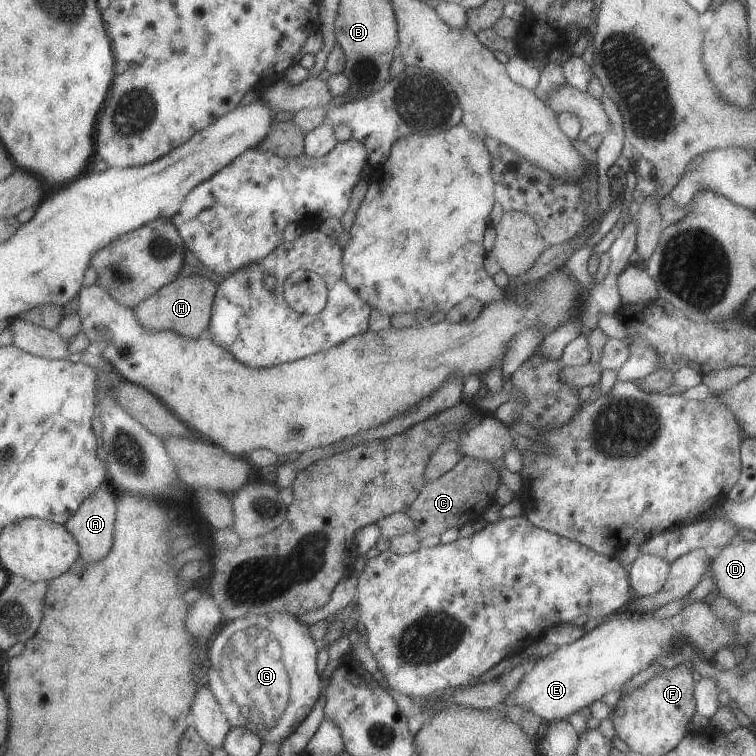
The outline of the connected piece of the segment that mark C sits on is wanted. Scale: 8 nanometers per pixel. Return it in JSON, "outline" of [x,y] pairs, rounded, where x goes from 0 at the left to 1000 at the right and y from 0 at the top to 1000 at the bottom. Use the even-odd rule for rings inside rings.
{"outline":[[[612,602],[602,619],[565,638],[554,659],[540,672],[538,679],[550,690],[557,706],[583,709],[591,701],[610,697],[615,690],[623,690],[626,685],[631,687],[631,683],[636,683],[626,677],[639,675],[647,667],[649,659],[644,656],[655,651],[657,640],[660,640],[660,627],[648,610]],[[615,675],[623,680],[615,680]]]}

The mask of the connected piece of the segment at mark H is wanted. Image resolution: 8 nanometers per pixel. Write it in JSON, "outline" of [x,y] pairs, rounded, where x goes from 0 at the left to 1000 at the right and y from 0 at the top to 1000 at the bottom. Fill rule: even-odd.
{"outline":[[[270,364],[238,365],[231,373],[210,382],[208,389],[185,399],[177,411],[184,426],[196,438],[231,438],[243,446],[266,447],[269,437],[276,434],[282,396],[286,393],[288,381],[288,377]]]}

